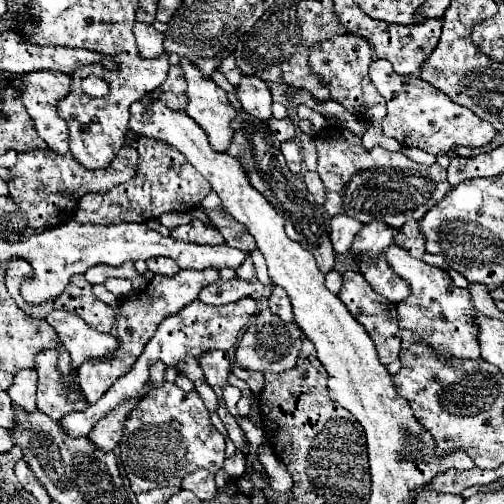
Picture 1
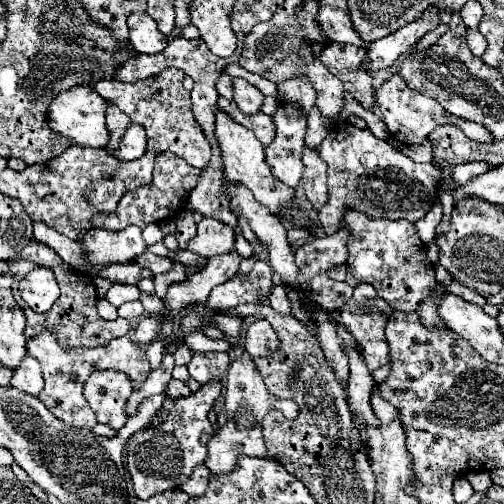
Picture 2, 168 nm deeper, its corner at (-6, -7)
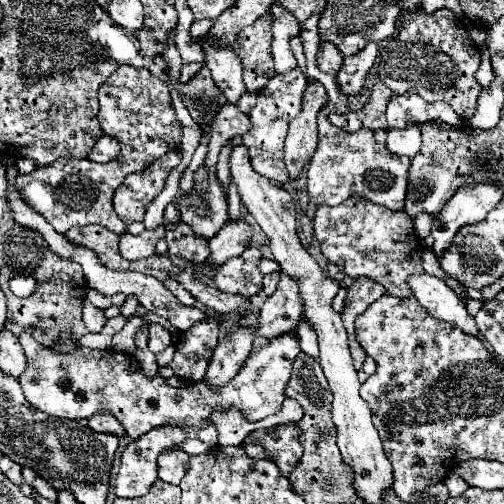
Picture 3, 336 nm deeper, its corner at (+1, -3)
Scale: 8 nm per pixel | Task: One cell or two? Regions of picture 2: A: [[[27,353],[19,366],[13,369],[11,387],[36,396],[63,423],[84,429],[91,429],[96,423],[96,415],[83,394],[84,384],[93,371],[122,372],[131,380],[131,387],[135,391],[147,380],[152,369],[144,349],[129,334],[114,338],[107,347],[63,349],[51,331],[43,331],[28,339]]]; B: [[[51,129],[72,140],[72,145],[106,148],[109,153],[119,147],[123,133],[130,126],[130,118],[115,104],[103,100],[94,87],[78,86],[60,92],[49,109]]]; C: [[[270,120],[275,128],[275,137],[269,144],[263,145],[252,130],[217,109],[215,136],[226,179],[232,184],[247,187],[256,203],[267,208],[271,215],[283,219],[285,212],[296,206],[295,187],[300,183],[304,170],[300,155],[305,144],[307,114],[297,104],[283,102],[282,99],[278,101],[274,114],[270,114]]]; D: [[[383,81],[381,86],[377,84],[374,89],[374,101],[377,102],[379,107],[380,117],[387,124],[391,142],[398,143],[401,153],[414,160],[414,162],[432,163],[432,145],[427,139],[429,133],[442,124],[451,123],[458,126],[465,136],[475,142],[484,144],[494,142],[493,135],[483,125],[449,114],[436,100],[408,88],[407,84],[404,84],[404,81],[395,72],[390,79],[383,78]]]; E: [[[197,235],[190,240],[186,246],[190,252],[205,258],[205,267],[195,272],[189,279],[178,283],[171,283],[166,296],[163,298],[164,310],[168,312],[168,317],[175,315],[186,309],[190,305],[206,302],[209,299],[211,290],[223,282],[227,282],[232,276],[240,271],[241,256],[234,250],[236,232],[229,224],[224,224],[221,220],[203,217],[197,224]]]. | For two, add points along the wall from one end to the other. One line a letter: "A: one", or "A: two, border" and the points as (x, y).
A: two, border (28, 354), (37, 360), (41, 369), (43, 385), (42, 390), (37, 396)
B: two, border (108, 103), (105, 108), (105, 123), (108, 132), (108, 140), (104, 145), (105, 147)
C: two, border (264, 145), (263, 158), (271, 174), (287, 185), (294, 187)
D: two, border (426, 140), (423, 139), (419, 143), (411, 145), (402, 144), (399, 146)
E: two, border (233, 249), (211, 255), (205, 259)

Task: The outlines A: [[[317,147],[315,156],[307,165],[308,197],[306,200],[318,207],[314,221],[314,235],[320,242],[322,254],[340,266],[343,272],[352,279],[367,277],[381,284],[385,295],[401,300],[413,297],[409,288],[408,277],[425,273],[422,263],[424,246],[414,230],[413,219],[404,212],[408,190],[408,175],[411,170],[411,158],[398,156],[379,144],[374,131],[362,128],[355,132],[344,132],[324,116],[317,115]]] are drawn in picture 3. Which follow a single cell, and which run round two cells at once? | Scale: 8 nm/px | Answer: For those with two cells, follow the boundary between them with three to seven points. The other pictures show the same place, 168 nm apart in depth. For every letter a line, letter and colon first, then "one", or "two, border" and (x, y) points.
A: two, border (318, 207), (324, 204), (334, 206), (348, 198), (357, 198), (403, 211)

